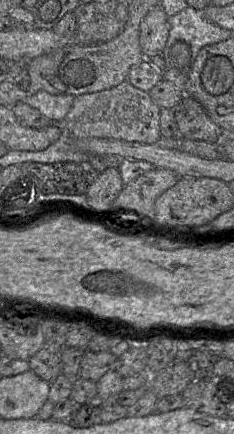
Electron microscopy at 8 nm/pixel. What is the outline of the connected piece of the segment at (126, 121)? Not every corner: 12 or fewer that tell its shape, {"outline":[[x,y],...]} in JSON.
{"outline":[[126,80],[75,96],[74,139],[154,144],[161,108]]}

